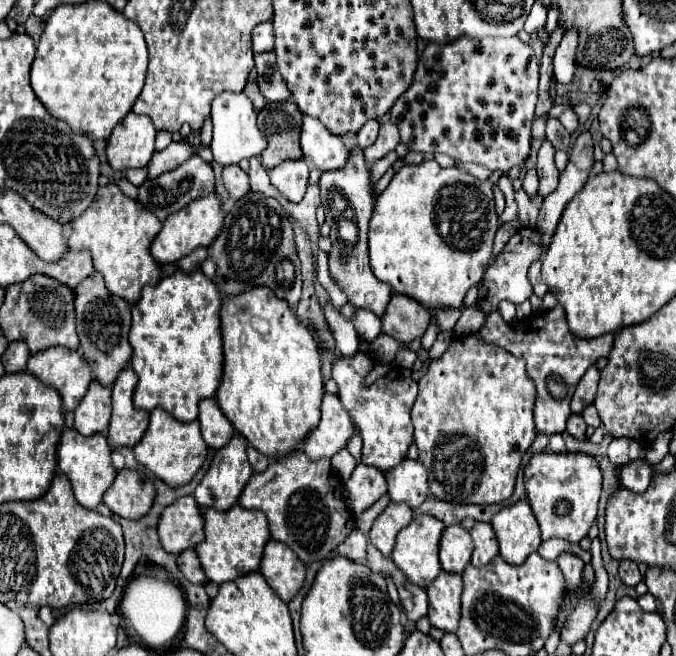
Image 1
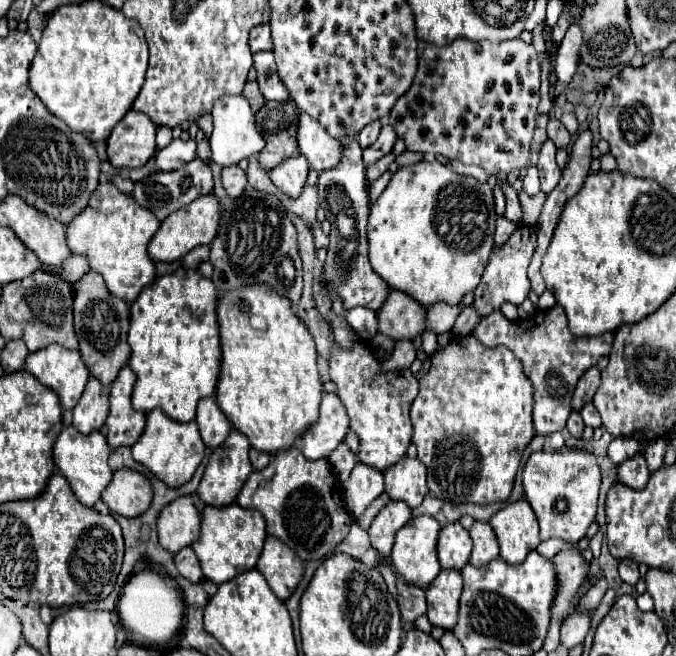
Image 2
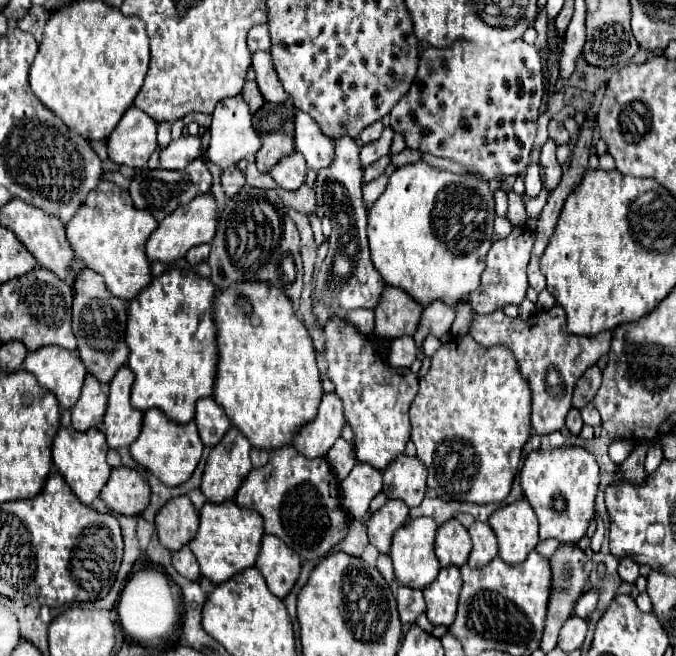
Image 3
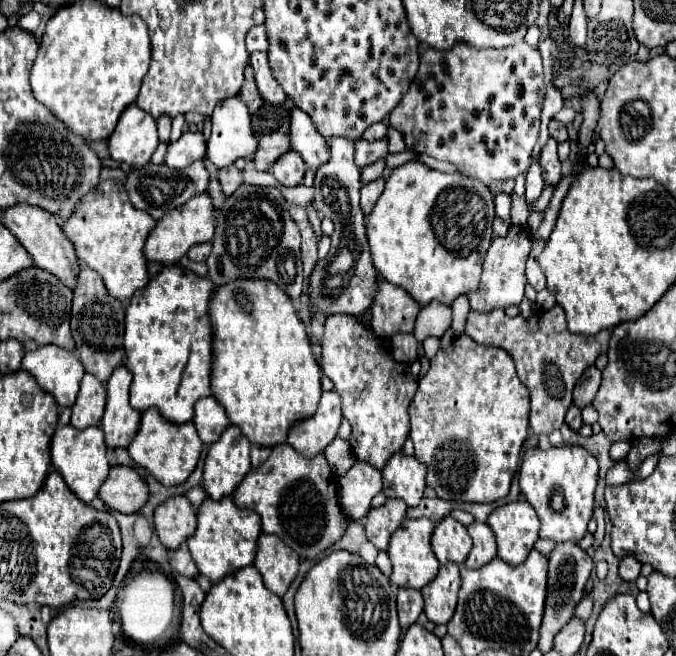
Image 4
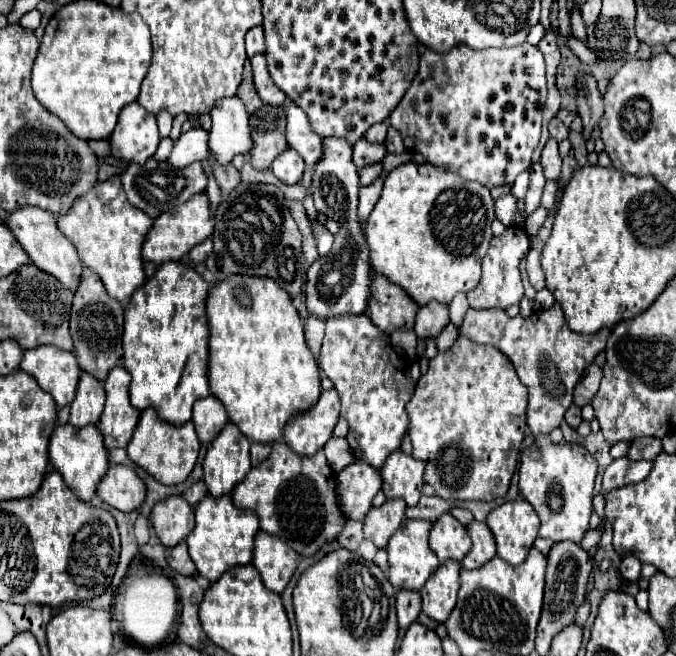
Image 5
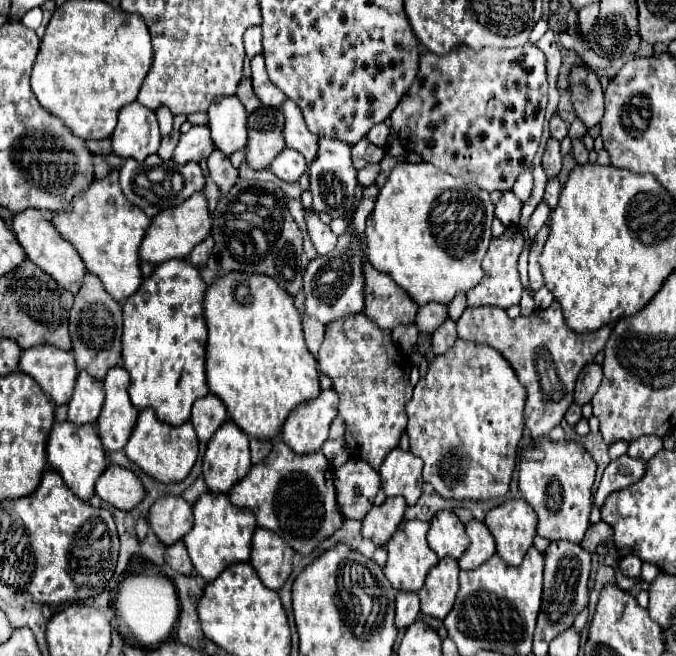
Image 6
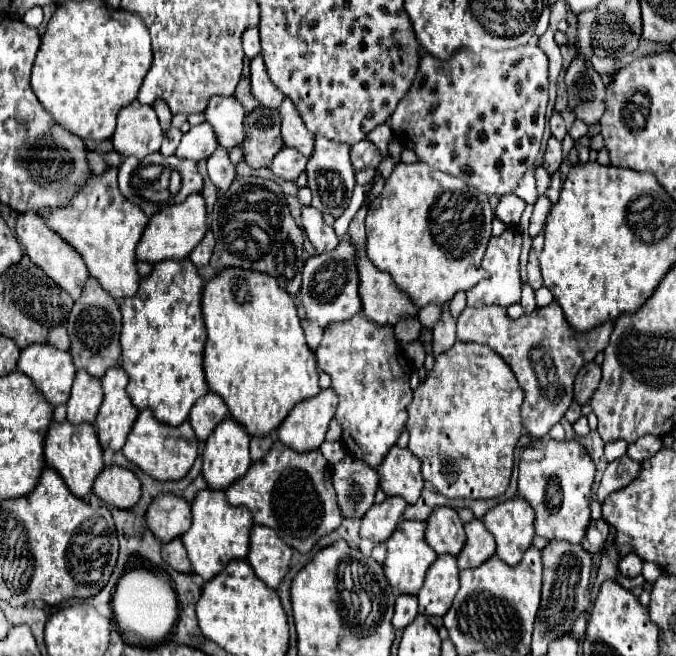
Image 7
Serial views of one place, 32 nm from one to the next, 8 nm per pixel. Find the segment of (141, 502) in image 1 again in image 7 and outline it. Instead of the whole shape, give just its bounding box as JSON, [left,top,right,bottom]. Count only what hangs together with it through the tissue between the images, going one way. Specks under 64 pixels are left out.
[92,464,142,510]

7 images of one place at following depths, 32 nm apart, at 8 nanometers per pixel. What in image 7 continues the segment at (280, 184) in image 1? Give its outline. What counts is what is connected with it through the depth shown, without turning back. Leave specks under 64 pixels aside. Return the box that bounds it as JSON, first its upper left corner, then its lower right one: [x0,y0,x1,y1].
[270,146,308,182]

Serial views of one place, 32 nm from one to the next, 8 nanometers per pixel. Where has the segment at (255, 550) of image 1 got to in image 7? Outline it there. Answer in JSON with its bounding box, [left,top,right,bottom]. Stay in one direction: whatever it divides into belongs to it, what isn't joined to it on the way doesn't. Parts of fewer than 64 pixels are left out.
[180,488,254,582]

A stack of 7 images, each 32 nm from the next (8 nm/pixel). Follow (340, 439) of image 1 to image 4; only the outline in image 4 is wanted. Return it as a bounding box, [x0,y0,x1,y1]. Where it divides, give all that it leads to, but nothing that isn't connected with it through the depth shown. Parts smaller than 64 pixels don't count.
[288,390,342,458]

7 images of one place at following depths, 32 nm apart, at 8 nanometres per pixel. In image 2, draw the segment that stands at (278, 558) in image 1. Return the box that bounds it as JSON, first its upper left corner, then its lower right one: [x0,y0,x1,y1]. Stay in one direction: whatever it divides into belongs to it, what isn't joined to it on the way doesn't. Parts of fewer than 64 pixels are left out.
[258,536,304,600]

